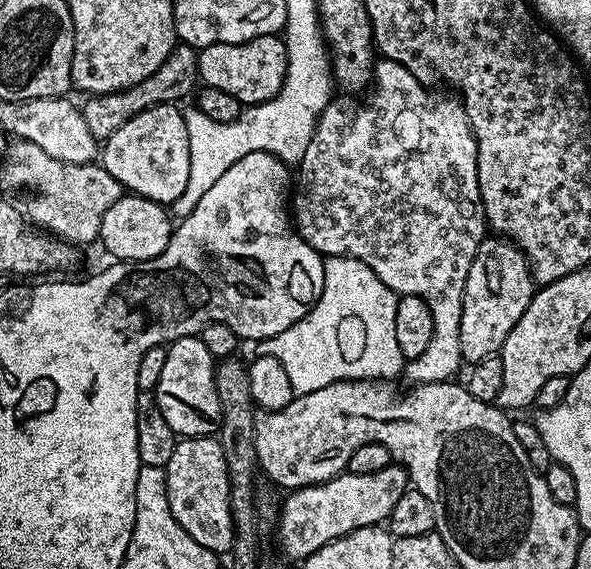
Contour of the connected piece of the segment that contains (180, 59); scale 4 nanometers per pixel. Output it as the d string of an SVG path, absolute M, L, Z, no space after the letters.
M178 43L163 62L163 66L159 66L159 70L155 70L155 74L147 74L147 78L143 78L143 82L118 92L108 92L102 96L89 96L86 104L83 104L87 130L91 130L91 134L96 140L104 142L111 134L115 134L115 130L119 130L119 126L123 126L123 122L131 122L131 118L135 118L135 114L139 114L151 106L181 102L181 99L189 91L192 93L198 87L198 55L198 49L192 48L190 44Z

